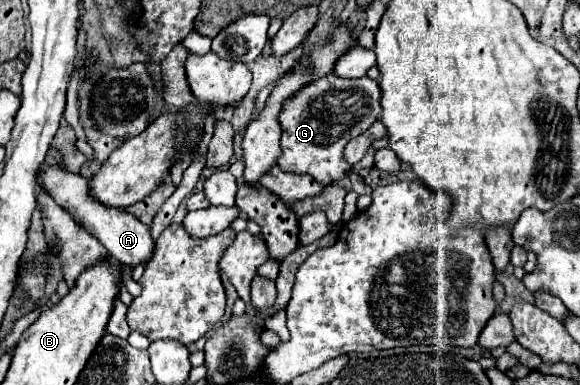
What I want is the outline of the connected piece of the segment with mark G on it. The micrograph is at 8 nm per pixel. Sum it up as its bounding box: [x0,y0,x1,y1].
[278,74,380,184]

